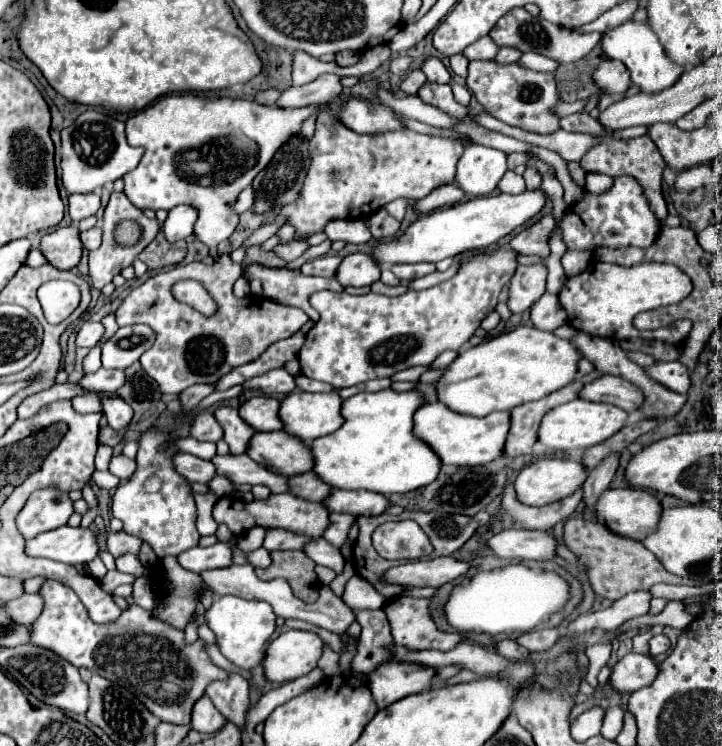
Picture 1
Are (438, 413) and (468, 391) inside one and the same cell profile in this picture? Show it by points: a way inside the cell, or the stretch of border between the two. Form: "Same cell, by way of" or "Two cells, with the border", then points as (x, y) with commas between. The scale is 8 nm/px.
Two cells, with the border (439, 401), (443, 401), (443, 403), (446, 403), (451, 409), (455, 410), (456, 412), (464, 413), (470, 416), (484, 417), (492, 412), (509, 411)

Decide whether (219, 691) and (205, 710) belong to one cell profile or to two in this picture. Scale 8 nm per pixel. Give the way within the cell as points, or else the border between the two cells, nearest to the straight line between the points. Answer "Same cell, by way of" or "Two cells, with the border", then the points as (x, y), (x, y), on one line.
Two cells, with the border (205, 695), (208, 695), (208, 698), (212, 700), (212, 702), (216, 705), (216, 708), (229, 720), (229, 722)

